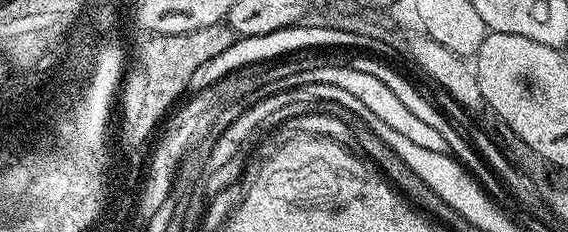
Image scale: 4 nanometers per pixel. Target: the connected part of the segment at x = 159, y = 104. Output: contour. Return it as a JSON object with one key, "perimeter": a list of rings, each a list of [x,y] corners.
{"perimeter":[[[222,22],[217,28],[208,28],[204,32],[167,36],[150,34],[142,39],[146,40],[135,46],[134,57],[130,56],[125,65],[117,94],[116,116],[118,120],[122,119],[122,129],[119,132],[117,129],[116,136],[118,134],[117,139],[125,145],[146,144],[155,135],[167,113],[183,99],[182,91],[191,87],[200,66],[228,50],[236,41],[236,33],[229,24]]]}

